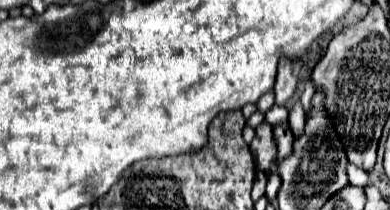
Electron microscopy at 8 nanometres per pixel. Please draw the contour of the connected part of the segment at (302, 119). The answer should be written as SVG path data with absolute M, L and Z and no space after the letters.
M300 101L292 107L290 117L288 117L288 123L290 123L290 129L292 129L294 137L300 139L304 135L304 125L306 125L306 115L304 115L304 109L302 109Z

